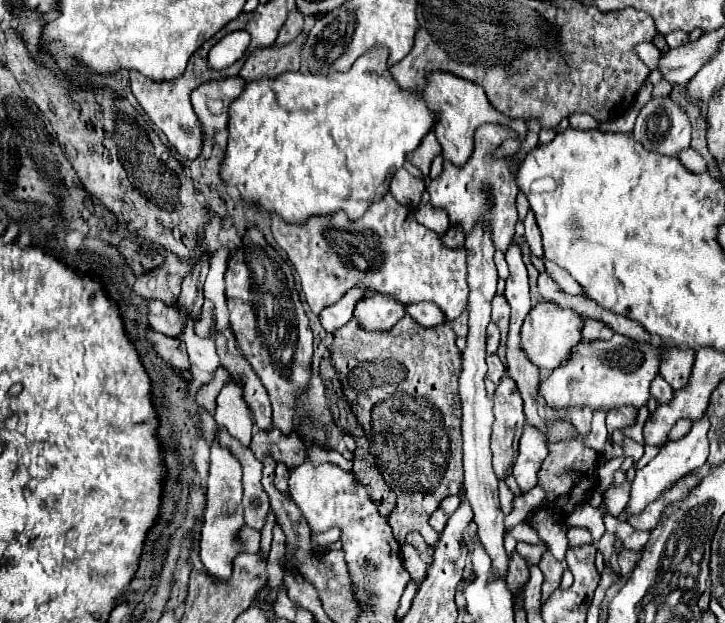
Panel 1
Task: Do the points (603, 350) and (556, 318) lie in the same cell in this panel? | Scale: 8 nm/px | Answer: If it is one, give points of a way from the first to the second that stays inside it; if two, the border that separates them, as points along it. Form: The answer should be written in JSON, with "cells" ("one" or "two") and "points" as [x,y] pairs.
{"cells":"two","points":[[547,374],[556,369],[556,367],[563,365],[569,359],[569,356],[572,356],[573,350],[581,342],[583,342]]}

